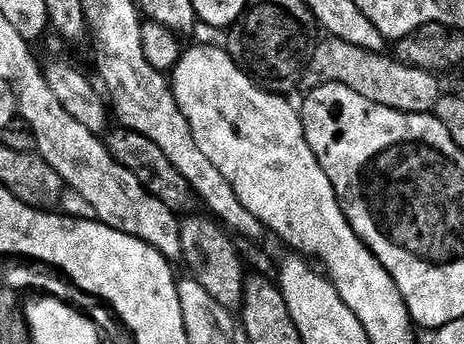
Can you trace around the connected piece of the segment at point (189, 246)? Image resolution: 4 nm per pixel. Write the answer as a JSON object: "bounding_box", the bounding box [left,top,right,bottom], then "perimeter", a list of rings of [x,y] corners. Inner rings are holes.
{"bounding_box":[179,216,244,310],"perimeter":[[[202,216],[182,218],[179,226],[183,248],[182,264],[187,264],[187,269],[191,272],[188,274],[194,281],[201,283],[201,287],[205,287],[205,291],[209,291],[209,295],[221,303],[221,307],[238,310],[243,304],[244,258],[235,250],[234,243],[230,241],[232,238],[225,232],[224,226],[210,216]]]}

